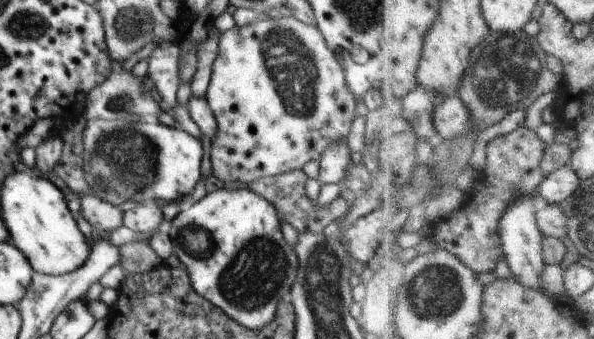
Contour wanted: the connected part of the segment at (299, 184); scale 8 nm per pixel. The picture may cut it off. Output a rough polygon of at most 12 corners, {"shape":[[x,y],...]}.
{"shape":[[294,170],[249,189],[299,233],[323,233],[348,213],[350,196],[321,208],[306,195],[308,176]]}

